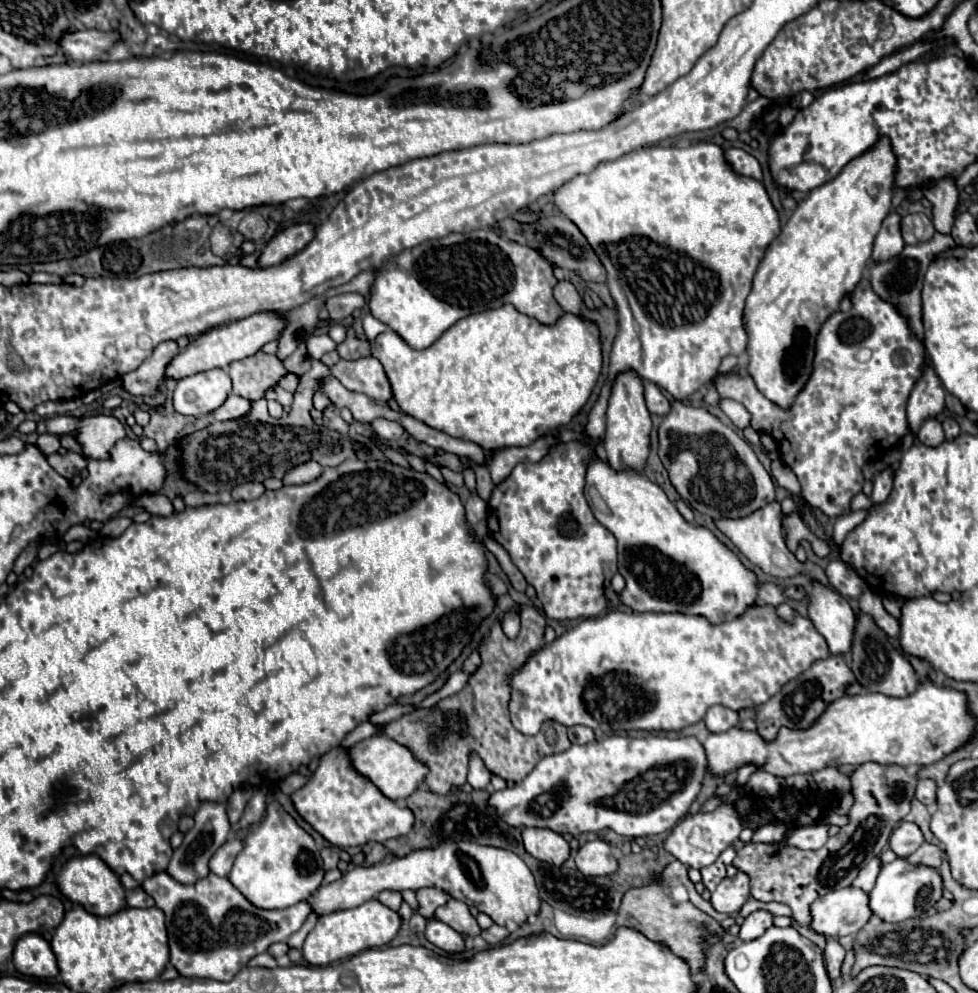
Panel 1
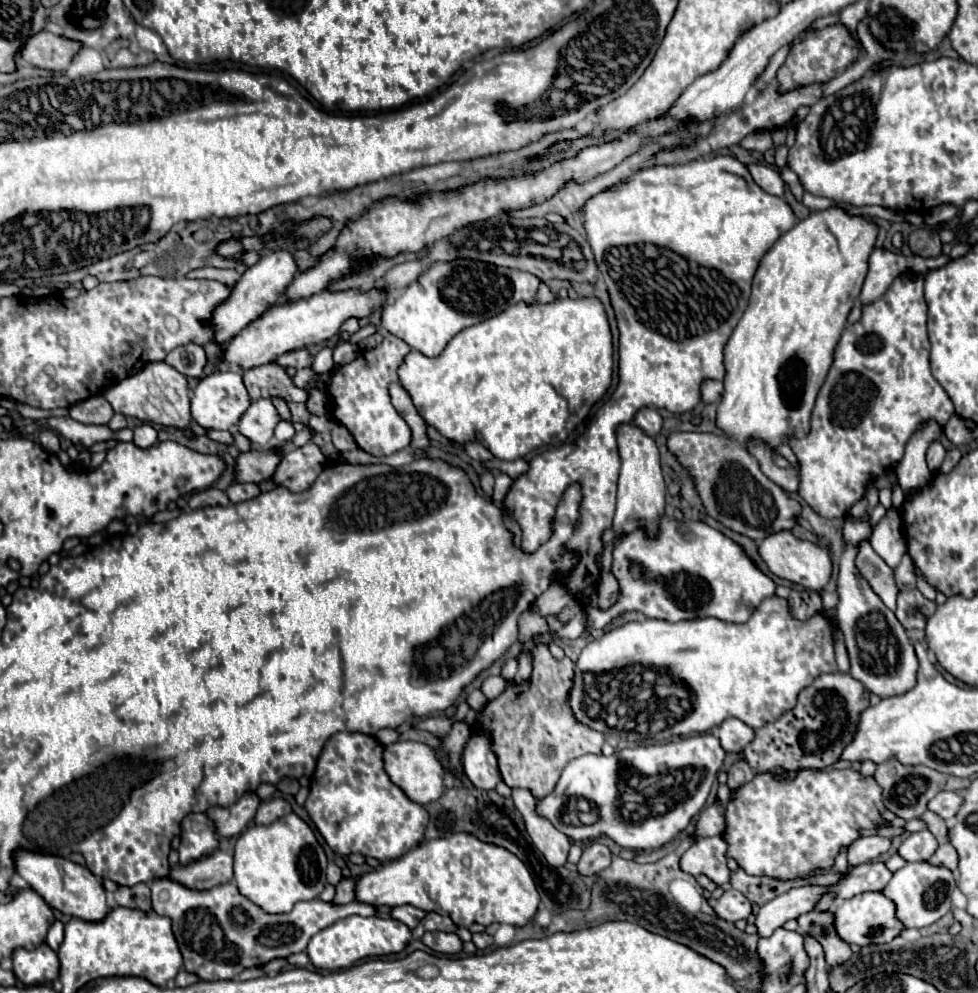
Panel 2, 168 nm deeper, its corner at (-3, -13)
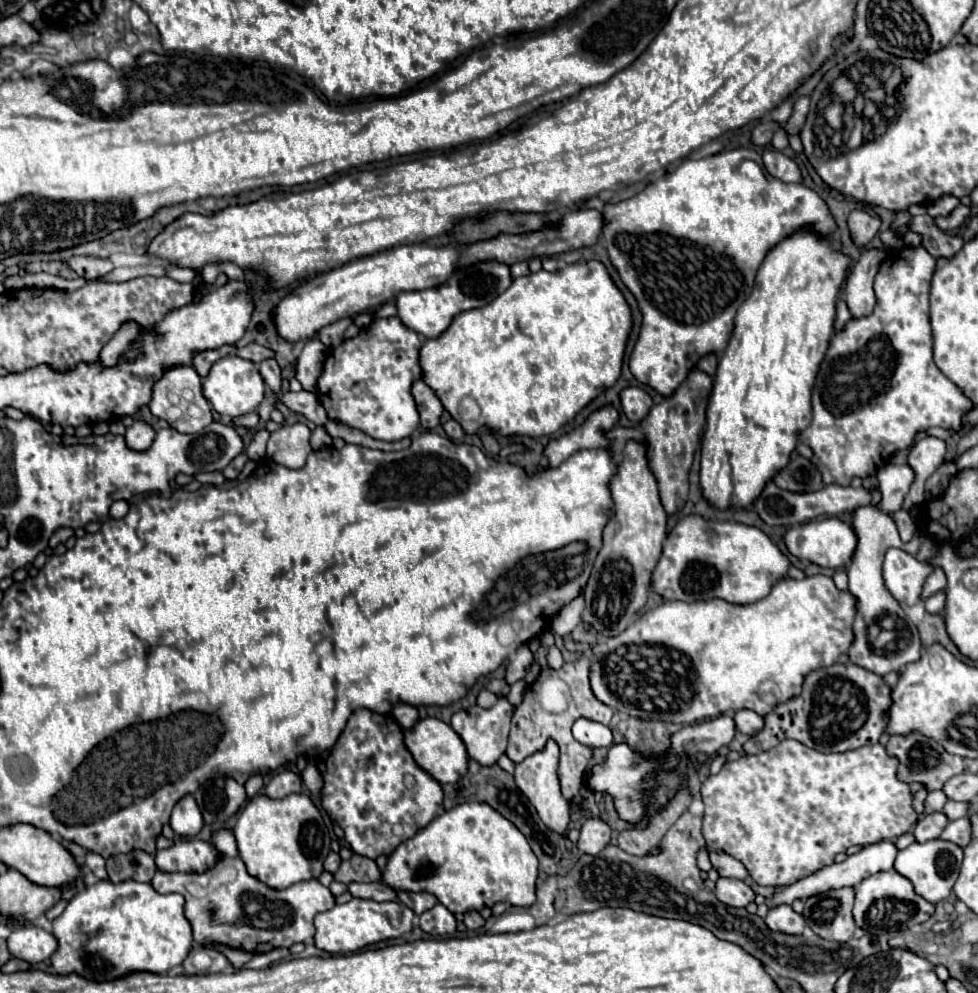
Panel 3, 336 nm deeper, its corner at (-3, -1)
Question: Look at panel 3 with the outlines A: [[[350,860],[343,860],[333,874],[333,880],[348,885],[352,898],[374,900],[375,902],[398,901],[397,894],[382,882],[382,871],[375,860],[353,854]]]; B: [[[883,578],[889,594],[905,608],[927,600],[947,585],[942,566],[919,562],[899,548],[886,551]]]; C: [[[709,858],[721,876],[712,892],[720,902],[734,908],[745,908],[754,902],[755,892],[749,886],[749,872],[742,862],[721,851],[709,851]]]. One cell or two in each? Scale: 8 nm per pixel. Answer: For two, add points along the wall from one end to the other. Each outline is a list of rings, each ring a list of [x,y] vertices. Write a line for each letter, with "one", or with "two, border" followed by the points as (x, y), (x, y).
A: two, border (381, 881), (351, 881), (347, 884)
B: two, border (932, 564), (932, 570), (922, 586), (920, 593), (921, 601)
C: two, border (721, 877), (736, 877), (747, 881)

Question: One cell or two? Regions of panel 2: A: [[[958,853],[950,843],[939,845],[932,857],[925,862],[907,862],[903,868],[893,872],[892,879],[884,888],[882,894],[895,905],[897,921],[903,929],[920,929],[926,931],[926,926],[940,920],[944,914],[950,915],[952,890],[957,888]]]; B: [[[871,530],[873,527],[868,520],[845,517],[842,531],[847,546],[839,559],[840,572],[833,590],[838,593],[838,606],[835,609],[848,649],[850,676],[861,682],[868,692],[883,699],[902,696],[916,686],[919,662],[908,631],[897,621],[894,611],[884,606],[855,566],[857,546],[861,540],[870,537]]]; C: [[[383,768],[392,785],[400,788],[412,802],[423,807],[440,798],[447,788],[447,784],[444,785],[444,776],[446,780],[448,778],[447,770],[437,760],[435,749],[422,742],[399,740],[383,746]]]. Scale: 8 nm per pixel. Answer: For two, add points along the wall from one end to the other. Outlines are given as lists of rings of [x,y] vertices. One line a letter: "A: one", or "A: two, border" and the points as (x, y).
A: two, border (927, 862), (934, 865), (942, 865), (955, 874)
B: one
C: one

